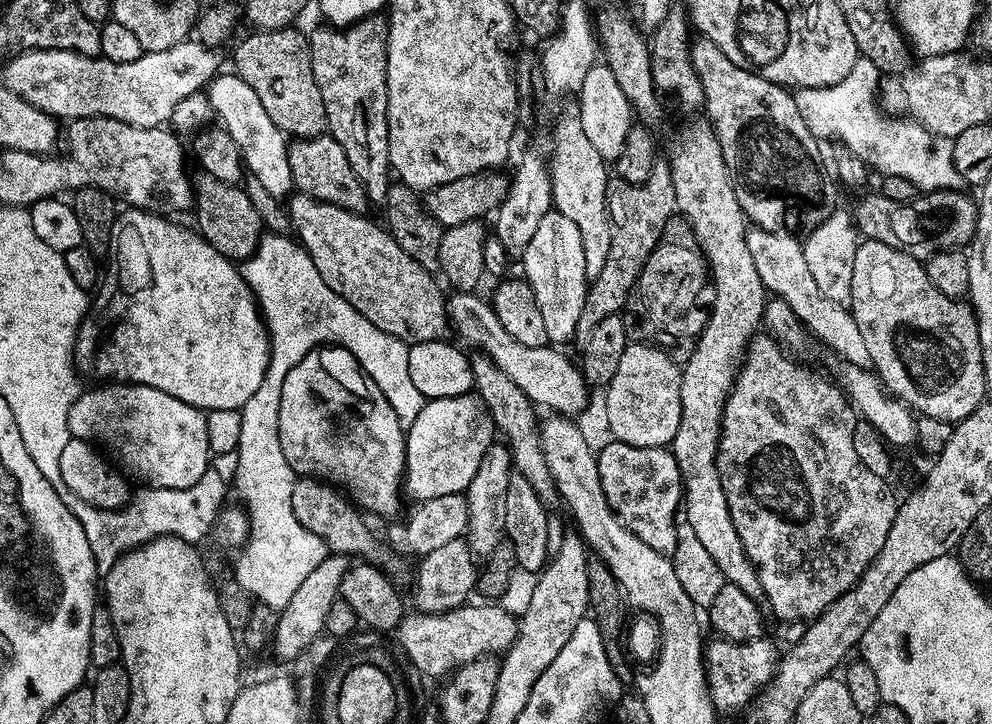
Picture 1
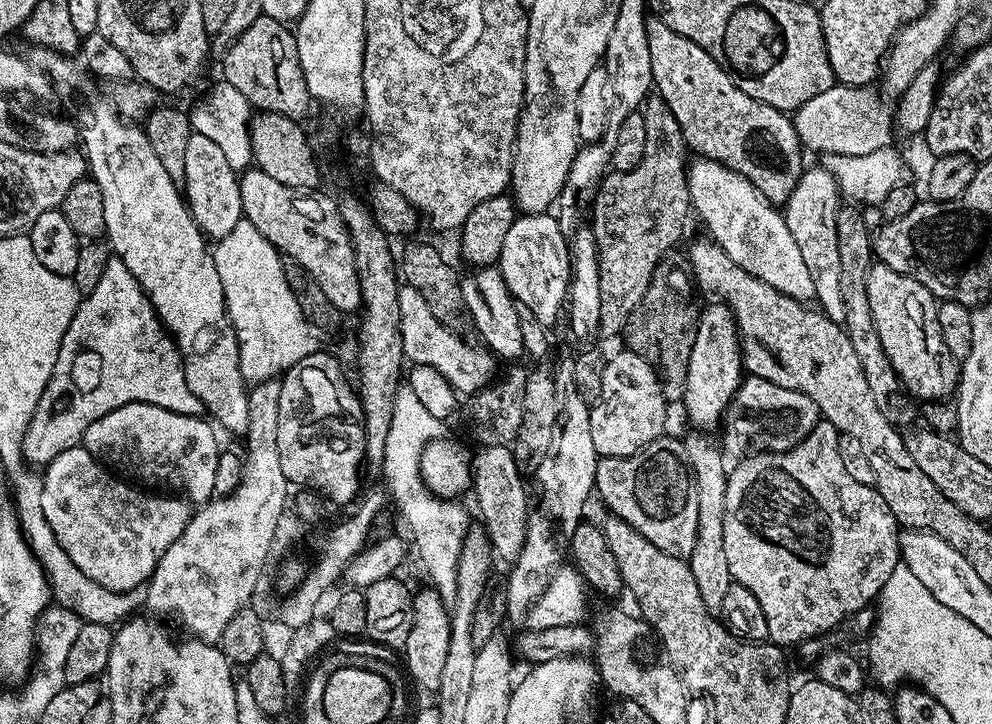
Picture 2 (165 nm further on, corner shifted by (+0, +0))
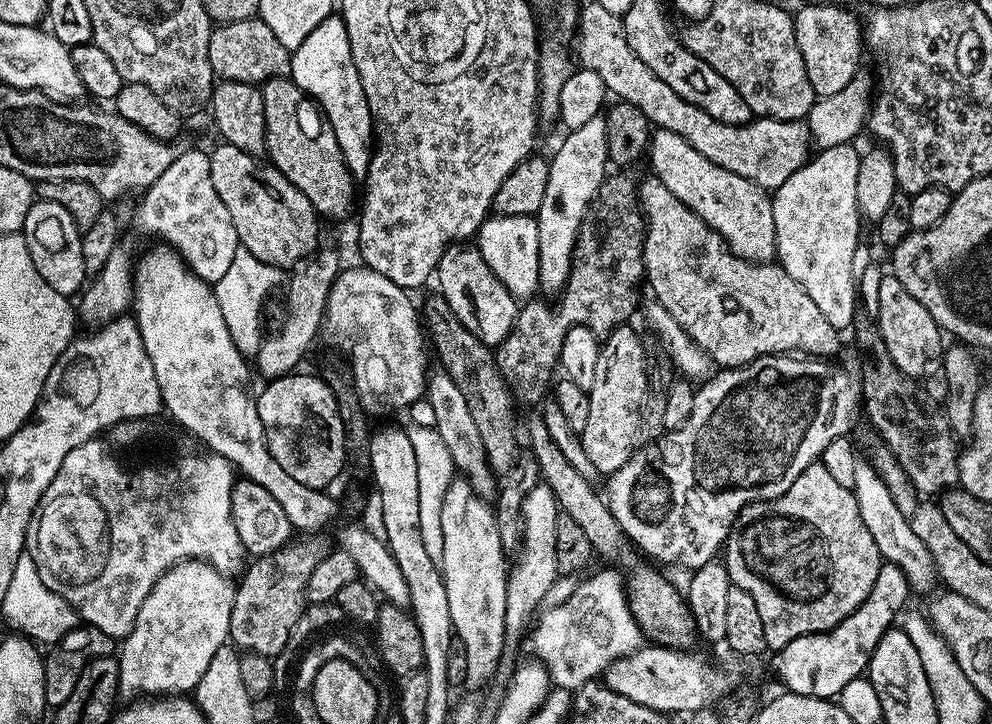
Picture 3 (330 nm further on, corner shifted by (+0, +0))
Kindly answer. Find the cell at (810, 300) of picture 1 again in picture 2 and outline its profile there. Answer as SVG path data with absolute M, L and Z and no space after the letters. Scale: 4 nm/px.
M696 158L693 161L688 164L688 198L695 215L697 212L701 222L708 224L707 235L715 240L716 245L732 261L742 266L742 270L754 274L754 278L766 282L766 286L774 286L774 290L801 302L815 301L814 281L806 268L801 251L798 250L794 235L790 234L785 213L777 205L771 204L749 180L742 178L742 174L713 160Z

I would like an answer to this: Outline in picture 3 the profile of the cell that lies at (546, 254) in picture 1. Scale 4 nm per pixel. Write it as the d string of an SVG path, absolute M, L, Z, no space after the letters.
M489 215L476 233L474 243L480 249L482 258L486 258L486 266L494 270L494 274L511 290L513 296L523 298L537 295L540 286L539 242L535 215Z

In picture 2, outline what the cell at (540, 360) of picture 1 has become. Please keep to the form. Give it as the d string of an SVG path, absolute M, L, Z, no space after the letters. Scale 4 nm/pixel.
M407 286L401 287L400 290L400 333L405 357L413 365L424 365L438 370L457 394L476 393L491 384L497 375L497 357L493 356L487 347L475 348L474 345L467 344L461 333L447 328L432 313L426 298L422 298L418 290Z

